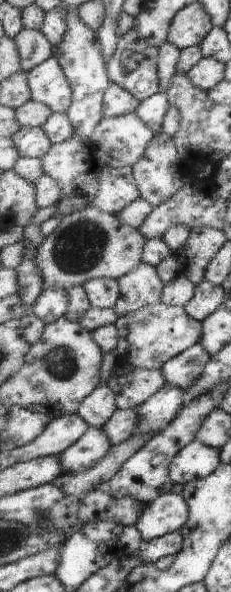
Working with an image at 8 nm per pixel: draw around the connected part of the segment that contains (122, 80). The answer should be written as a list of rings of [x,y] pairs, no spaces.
[[[135,29],[122,37],[115,56],[108,61],[108,71],[113,83],[126,88],[143,102],[161,91],[160,48],[150,45]]]

